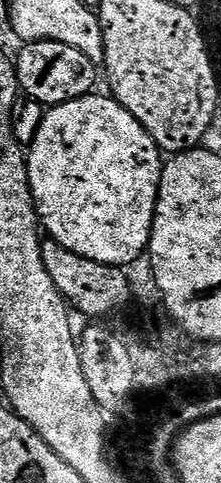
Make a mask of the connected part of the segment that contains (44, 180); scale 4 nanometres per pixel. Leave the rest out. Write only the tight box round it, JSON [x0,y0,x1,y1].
[27,92,163,268]

